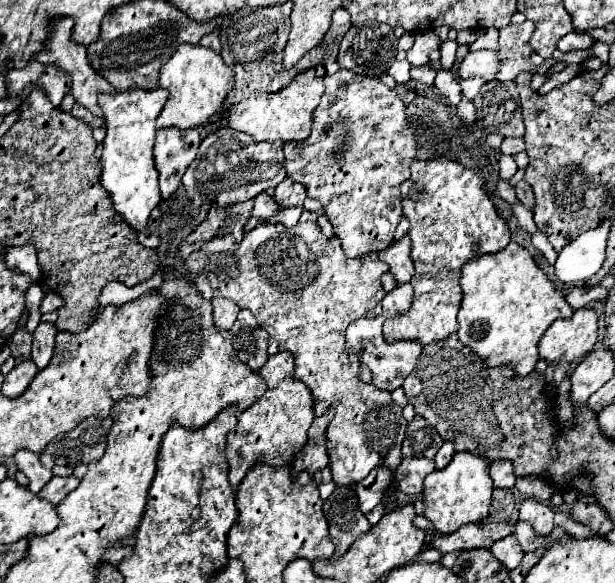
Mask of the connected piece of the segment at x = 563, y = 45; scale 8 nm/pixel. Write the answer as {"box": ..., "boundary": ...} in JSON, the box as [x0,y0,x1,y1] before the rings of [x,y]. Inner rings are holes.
{"box":[558,31,594,51],"boundary":[[[572,31],[572,33],[568,33],[566,37],[562,37],[560,41],[558,41],[558,49],[560,51],[574,51],[574,49],[590,49],[590,47],[594,47],[594,39],[588,35],[588,33],[580,33],[580,31]]]}

